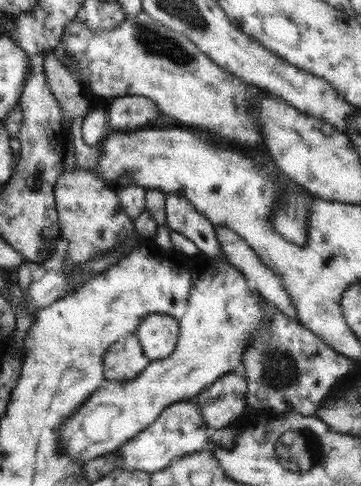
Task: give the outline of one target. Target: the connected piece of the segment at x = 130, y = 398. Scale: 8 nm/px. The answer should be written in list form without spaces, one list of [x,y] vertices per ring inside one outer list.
[[[198,256],[191,262],[191,267],[194,284],[190,289],[186,312],[178,319],[179,335],[175,349],[165,359],[150,360],[148,366],[129,381],[104,379],[90,398],[86,399],[76,412],[60,425],[61,436],[57,437],[59,451],[71,461],[83,465],[95,457],[117,451],[147,426],[152,425],[167,406],[188,401],[222,375],[235,371],[241,365],[244,347],[275,307],[259,292],[251,289],[245,276],[229,262]]]

